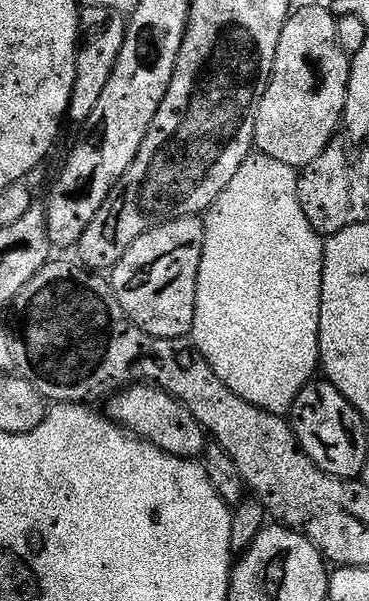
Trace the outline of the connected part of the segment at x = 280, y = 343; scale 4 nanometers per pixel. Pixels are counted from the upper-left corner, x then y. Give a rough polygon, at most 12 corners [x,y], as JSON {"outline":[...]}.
{"outline":[[258,152],[206,211],[194,349],[286,415],[325,242]]}

